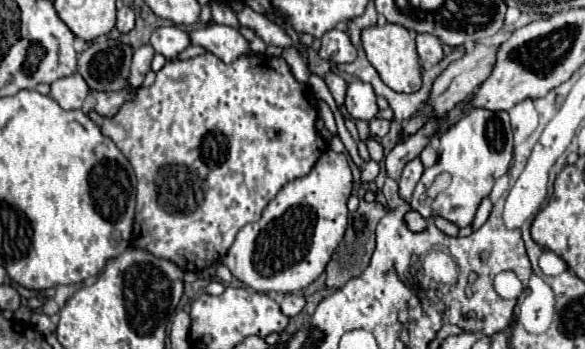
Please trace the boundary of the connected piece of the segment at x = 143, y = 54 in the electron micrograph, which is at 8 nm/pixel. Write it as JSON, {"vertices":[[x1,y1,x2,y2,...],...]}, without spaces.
{"vertices":[[142,46,138,50,134,50,132,56,132,70,128,76,128,90,136,90,138,86,142,86,142,80,146,76,146,72,150,70,150,60,152,60,152,46]]}

